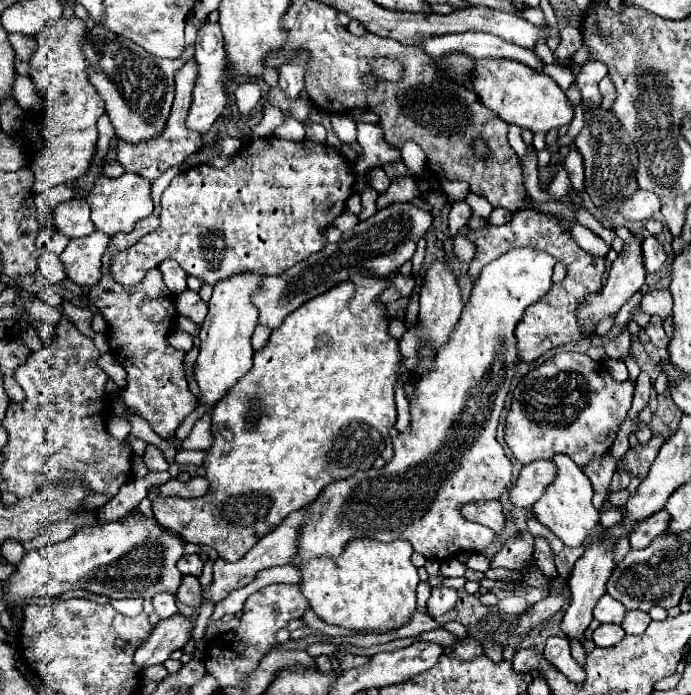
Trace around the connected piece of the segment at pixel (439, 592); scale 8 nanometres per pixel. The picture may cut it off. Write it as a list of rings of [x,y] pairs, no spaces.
[[[435,587],[431,591],[431,597],[427,601],[427,611],[431,617],[441,617],[445,615],[449,609],[453,609],[457,601],[457,591],[451,587]]]

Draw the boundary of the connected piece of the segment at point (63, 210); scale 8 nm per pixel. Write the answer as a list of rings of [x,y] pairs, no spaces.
[[[83,197],[59,203],[55,207],[55,225],[57,225],[57,231],[61,235],[69,237],[69,239],[91,235],[95,229],[91,225],[89,213],[91,213],[89,205],[87,205],[87,201]]]

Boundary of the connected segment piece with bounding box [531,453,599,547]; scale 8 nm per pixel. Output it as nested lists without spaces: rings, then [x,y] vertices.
[[[561,453],[555,455],[553,463],[557,469],[555,479],[553,483],[547,485],[543,497],[537,499],[531,509],[535,511],[537,521],[547,529],[551,529],[567,547],[579,547],[583,539],[599,525],[599,511],[591,503],[591,497],[593,497],[591,481],[583,473],[583,469],[577,467],[567,455],[561,455]]]

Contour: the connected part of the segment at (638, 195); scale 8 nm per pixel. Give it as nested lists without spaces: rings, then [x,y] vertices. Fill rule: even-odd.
[[[635,191],[629,199],[619,205],[619,213],[625,221],[651,219],[661,209],[661,201],[651,191]]]

